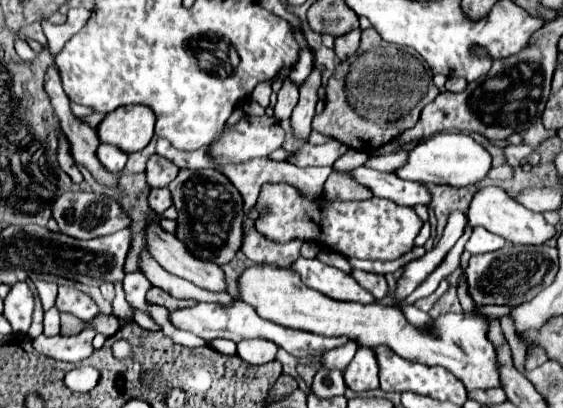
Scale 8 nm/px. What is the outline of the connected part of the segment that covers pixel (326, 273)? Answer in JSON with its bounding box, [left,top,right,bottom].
[288,257,376,303]

